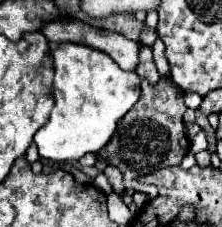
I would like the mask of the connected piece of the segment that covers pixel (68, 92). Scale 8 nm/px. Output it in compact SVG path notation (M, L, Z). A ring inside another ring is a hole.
M56 45L52 55L56 105L48 123L34 135L34 143L42 159L78 161L86 153L100 151L110 141L116 123L140 97L140 77L136 71L122 71L106 53L84 45Z

